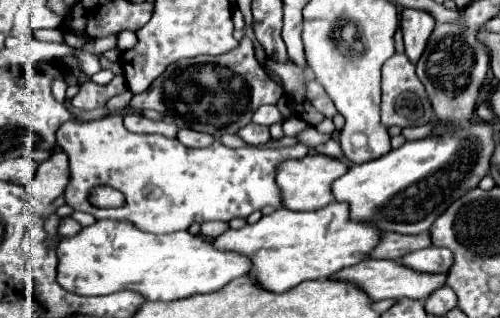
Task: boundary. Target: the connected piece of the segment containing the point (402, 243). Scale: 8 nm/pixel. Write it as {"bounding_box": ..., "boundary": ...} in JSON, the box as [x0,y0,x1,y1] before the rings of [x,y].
{"bounding_box":[373,233,431,259],"boundary":[[[385,233],[381,243],[373,249],[373,259],[401,259],[407,253],[413,253],[423,247],[431,247],[431,235],[419,233],[419,235],[401,235],[401,233]]]}

